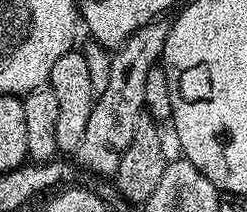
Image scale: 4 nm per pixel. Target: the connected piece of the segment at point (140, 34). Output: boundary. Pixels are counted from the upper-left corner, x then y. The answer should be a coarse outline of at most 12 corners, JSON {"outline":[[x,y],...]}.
{"outline":[[169,23],[143,25],[112,52],[75,152],[91,174],[116,176],[145,111],[147,73]]}

